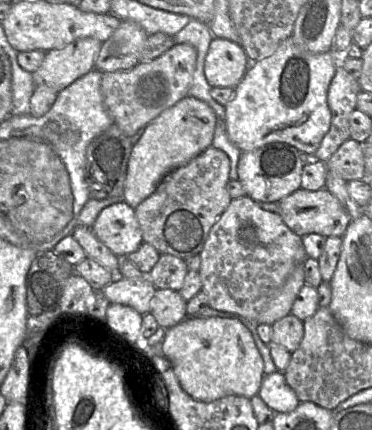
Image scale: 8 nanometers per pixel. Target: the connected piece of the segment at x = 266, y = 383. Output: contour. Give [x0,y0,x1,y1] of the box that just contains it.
[258,370,300,413]

